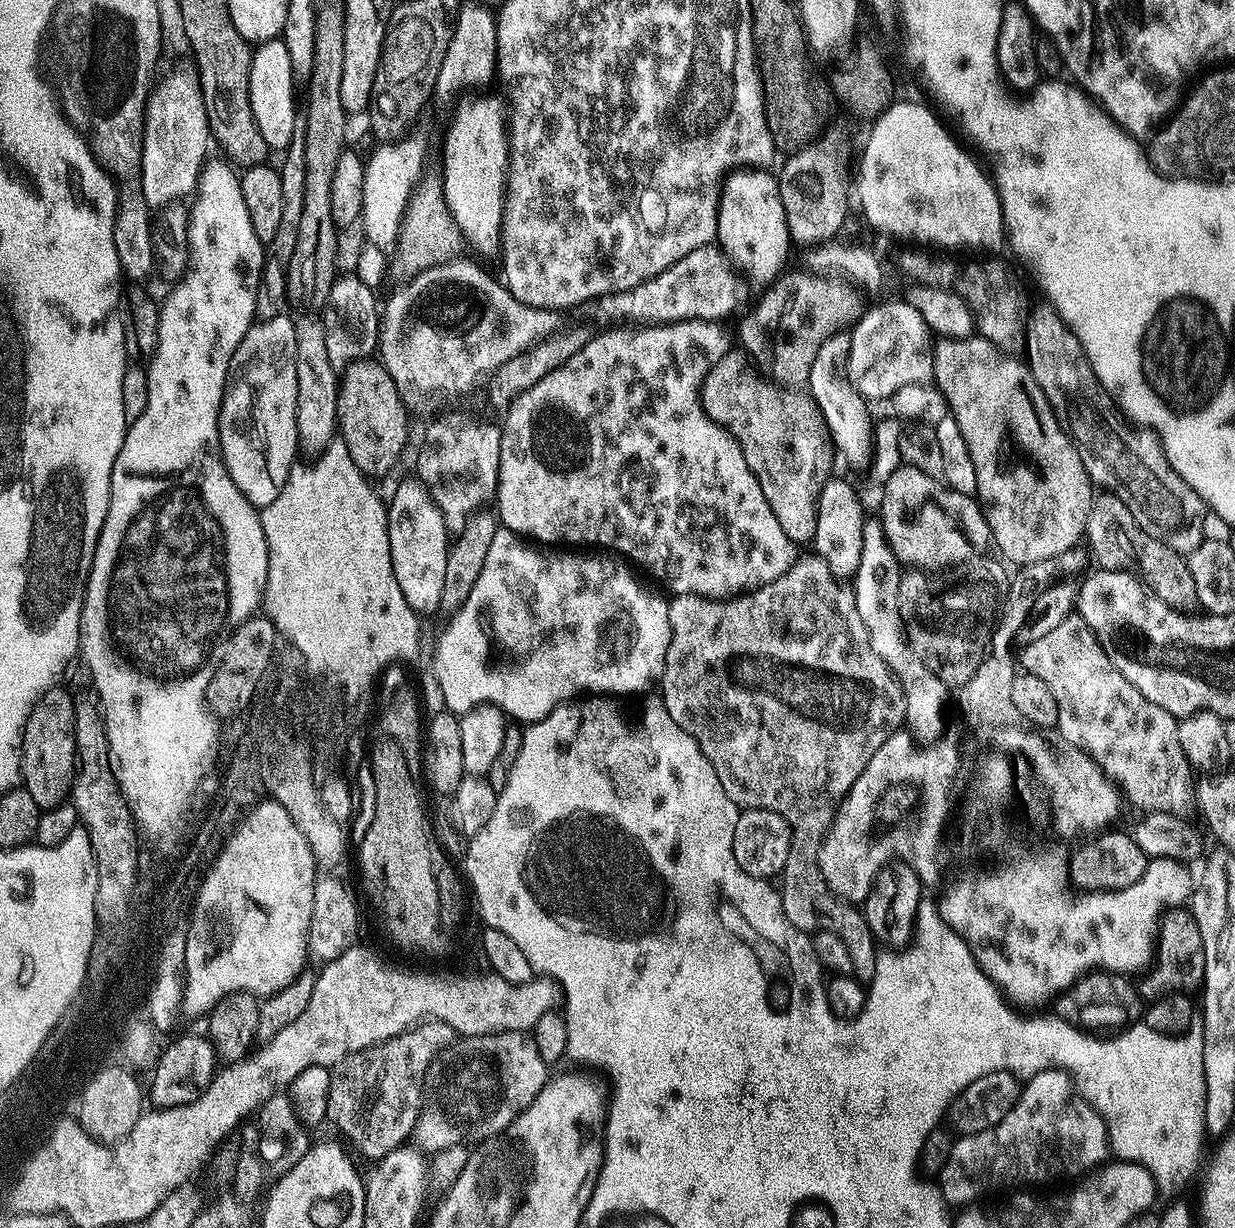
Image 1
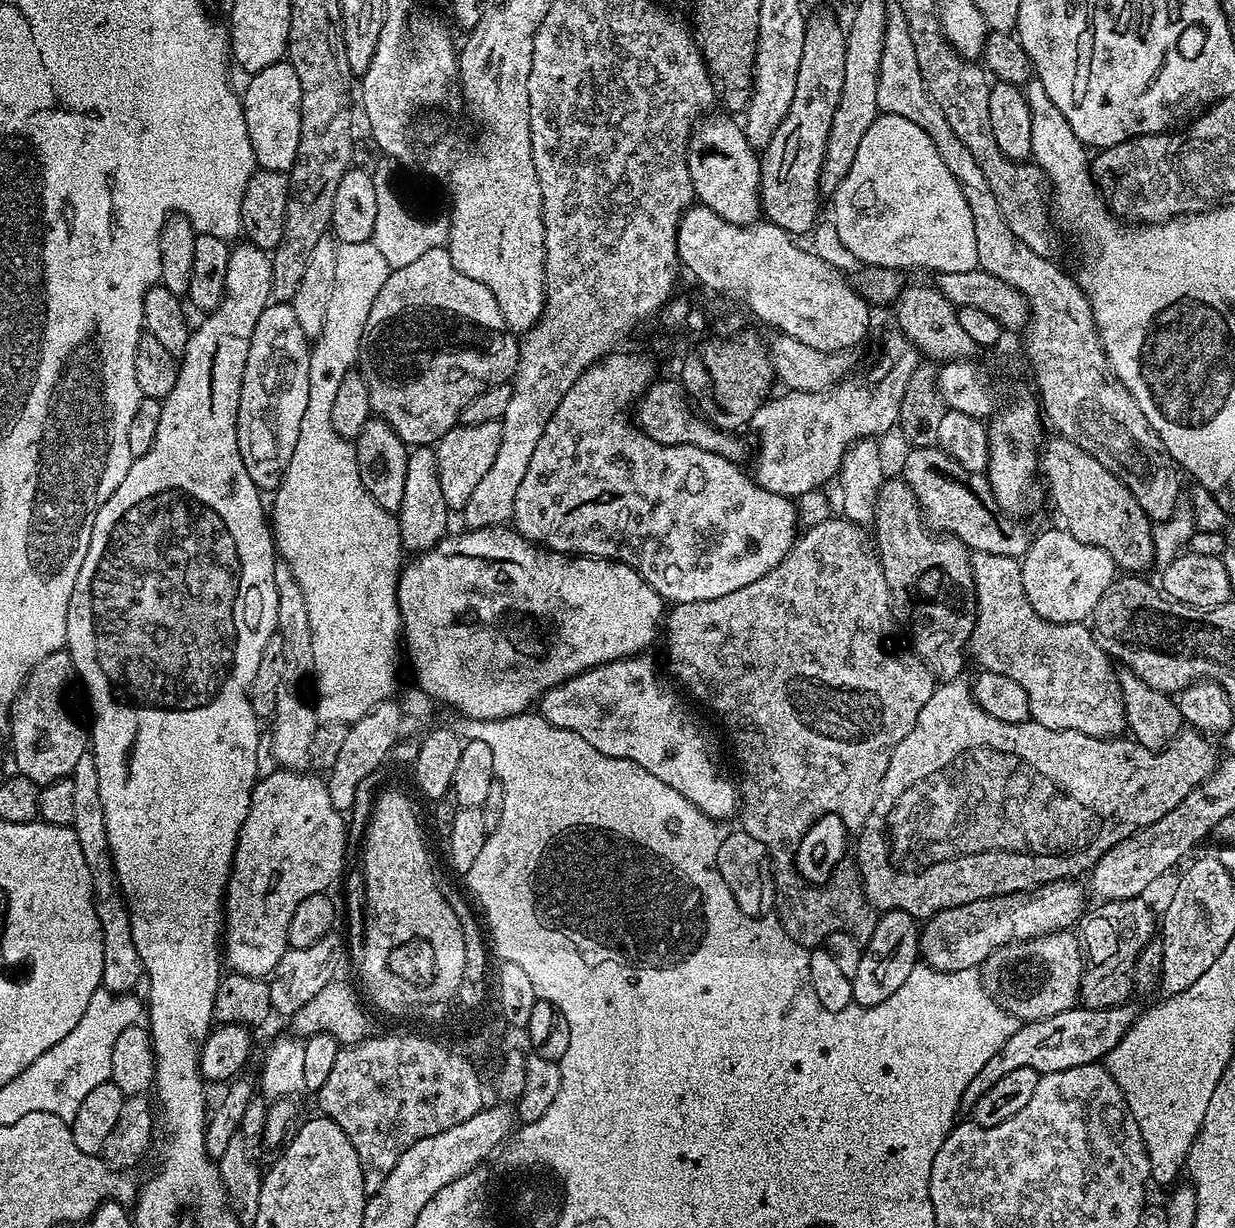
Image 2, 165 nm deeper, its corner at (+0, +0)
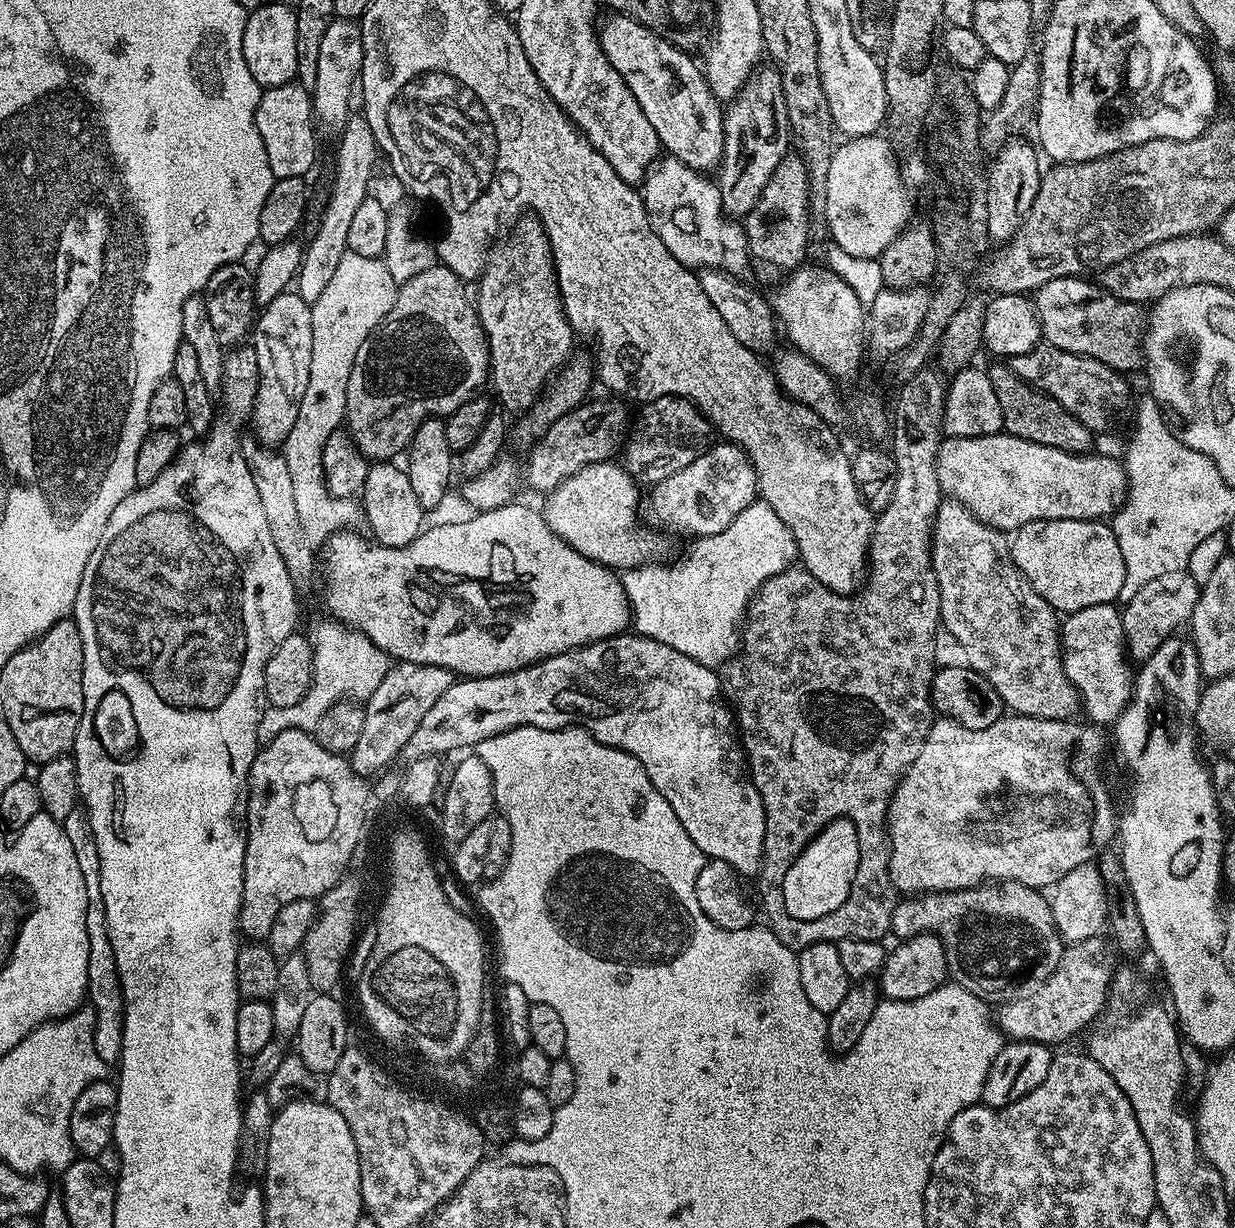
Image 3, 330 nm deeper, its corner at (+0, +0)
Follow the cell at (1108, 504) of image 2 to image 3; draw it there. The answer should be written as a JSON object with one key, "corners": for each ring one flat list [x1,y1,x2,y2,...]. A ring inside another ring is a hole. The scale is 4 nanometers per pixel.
{"corners":[[996,362,993,368,987,369,994,394,998,394,998,406,1002,406,1004,419,1003,431,1011,436,1021,436,1030,442,1061,448,1067,452,1087,453,1094,440,1094,434,1074,414,1065,410,1053,396,1034,390,1031,384,1020,379,1011,367,1004,362]]}

